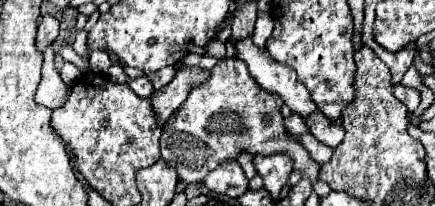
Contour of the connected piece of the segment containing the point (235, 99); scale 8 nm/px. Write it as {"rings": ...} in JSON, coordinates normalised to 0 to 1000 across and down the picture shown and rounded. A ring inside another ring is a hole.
{"rings":[[[510,282],[501,291],[501,311],[487,330],[487,379],[478,398],[469,398],[464,417],[446,427],[428,495],[386,573],[386,592],[377,602],[377,641],[368,670],[368,718],[372,718],[372,767],[391,796],[391,816],[405,816],[409,874],[432,883],[432,893],[451,893],[464,883],[469,854],[515,796],[515,777],[543,777],[552,748],[570,738],[575,757],[625,757],[625,748],[662,748],[671,767],[676,825],[694,845],[694,864],[708,864],[717,893],[731,883],[731,845],[736,845],[736,796],[726,796],[717,777],[717,757],[708,757],[699,699],[690,699],[685,680],[676,680],[667,660],[667,641],[653,612],[653,563],[644,544],[644,524],[653,515],[653,495],[611,447],[607,427],[598,427],[589,408],[589,388],[579,388],[566,311],[552,282]]]}

